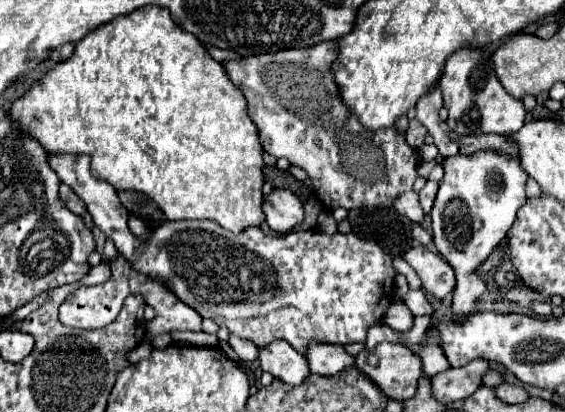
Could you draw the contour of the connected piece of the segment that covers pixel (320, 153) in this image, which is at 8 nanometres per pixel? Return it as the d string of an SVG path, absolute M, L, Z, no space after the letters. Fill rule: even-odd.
M322 41L318 45L312 45L312 47L302 47L302 49L286 49L286 51L278 51L278 53L266 53L266 55L252 55L252 57L242 57L242 59L230 59L230 61L222 61L230 81L244 91L244 97L248 101L248 115L252 119L252 123L258 127L258 135L260 135L260 143L264 147L266 153L274 155L274 157L286 157L292 165L298 165L306 171L306 175L312 179L312 187L314 187L314 193L316 197L322 201L322 205L326 209L336 209L336 207L344 207L344 209L356 209L356 207L390 207L392 201L404 193L404 191L410 191L414 181L416 181L416 165L420 163L420 155L416 149L412 149L408 143L406 143L406 137L404 133L396 131L396 127L388 127L388 129L380 129L380 131L370 131L370 129L364 129L360 127L360 121L354 113L350 113L350 109L344 105L342 97L340 97L340 91L338 91L338 85L334 81L334 71L332 71L332 65L334 65L334 59L338 57L338 43L336 41Z

